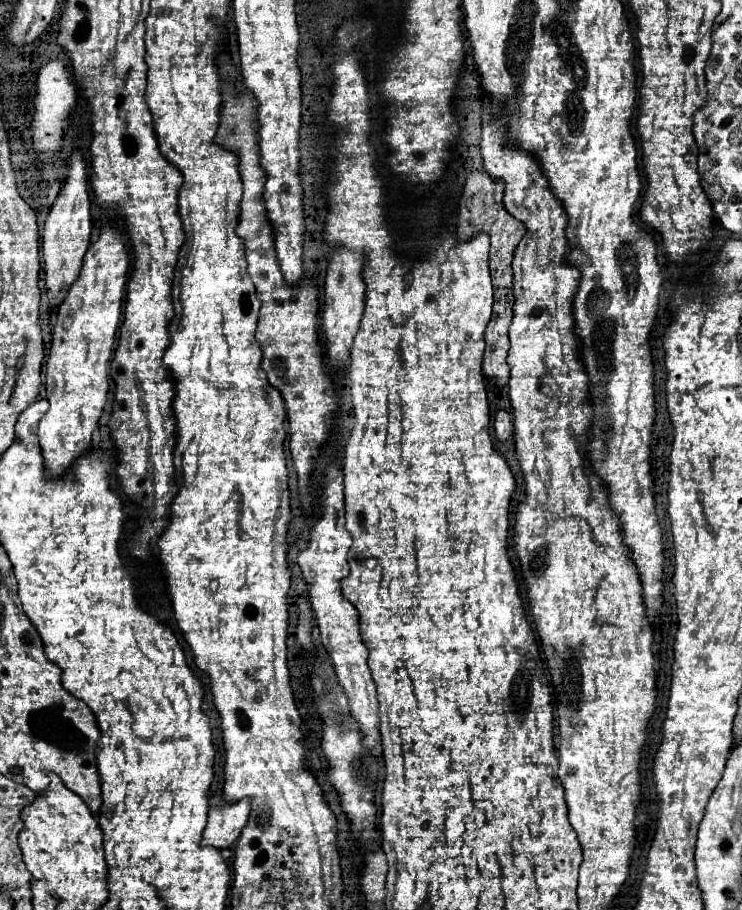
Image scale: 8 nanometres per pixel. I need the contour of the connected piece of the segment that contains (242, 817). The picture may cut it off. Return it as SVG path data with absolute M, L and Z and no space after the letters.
M240 799L236 803L226 803L212 807L208 813L208 825L204 829L202 845L212 845L216 849L230 847L248 823L252 799Z

